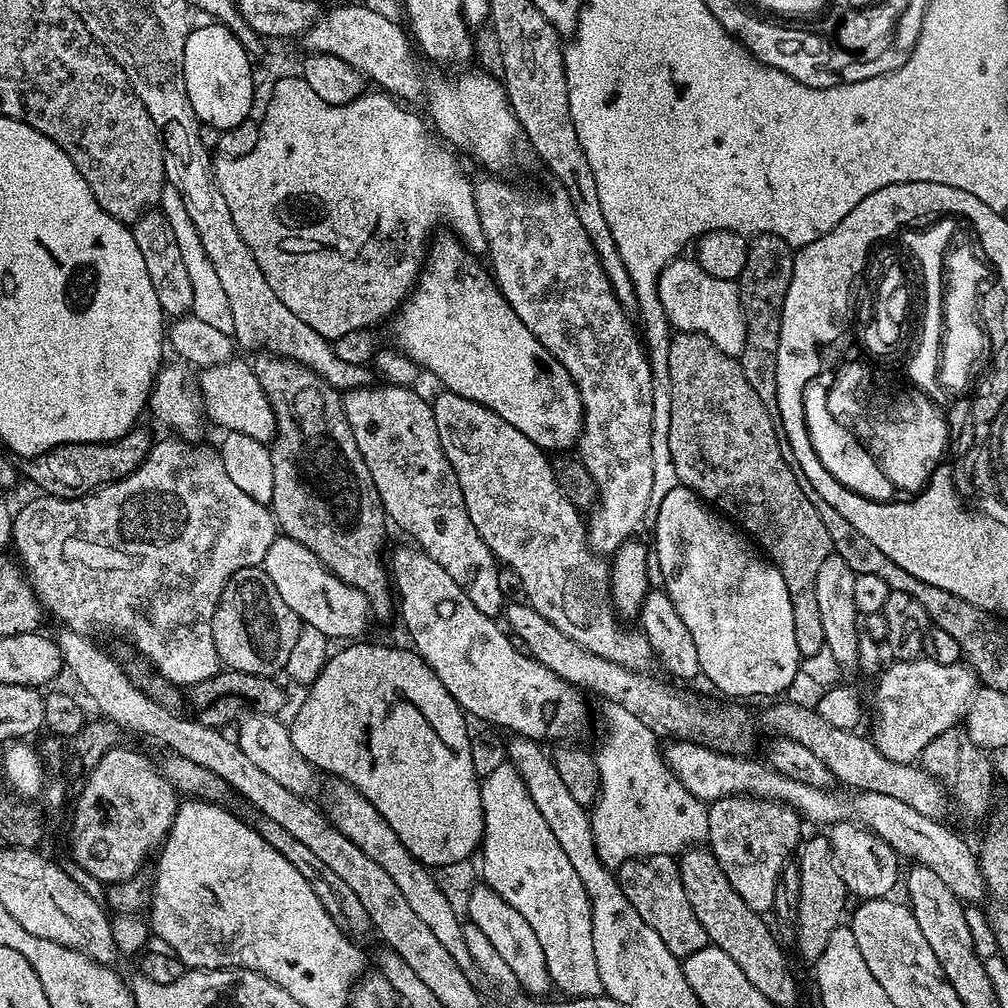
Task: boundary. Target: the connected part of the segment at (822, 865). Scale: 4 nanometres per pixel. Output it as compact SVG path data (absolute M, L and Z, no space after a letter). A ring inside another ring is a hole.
M827 835L812 836L803 841L804 857L798 860L800 865L800 906L796 910L796 944L800 947L800 956L808 962L816 961L826 950L826 942L830 942L830 934L841 927L844 907L850 901L850 893L842 882L842 874L832 857L832 843Z

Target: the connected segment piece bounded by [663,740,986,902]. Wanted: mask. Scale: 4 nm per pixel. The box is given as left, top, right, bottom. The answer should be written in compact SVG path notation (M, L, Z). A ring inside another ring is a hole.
M678 740L669 745L669 748L663 749L664 762L678 778L678 782L682 782L682 786L686 786L686 790L690 790L690 794L694 794L694 798L711 802L722 800L727 796L755 796L757 800L779 800L781 804L786 804L800 813L807 823L809 820L812 824L824 824L823 826L845 822L859 824L872 831L875 836L879 836L881 840L886 841L896 851L896 855L905 861L912 860L908 862L917 862L934 870L934 874L938 874L938 878L942 878L942 882L946 882L946 886L950 886L950 890L954 890L954 894L960 901L983 901L985 899L984 875L974 848L971 848L954 829L940 824L944 822L937 817L918 814L918 810L914 810L914 806L906 806L906 802L900 801L899 798L890 798L890 794L878 794L877 792L857 792L855 790L836 792L837 790L832 788L815 788L806 783L803 778L786 778L782 774L778 774L773 768L769 768L767 763L760 761L759 764L756 760L748 760L752 758L747 758L742 754L719 752L713 748L707 748L705 744L695 744L692 740Z

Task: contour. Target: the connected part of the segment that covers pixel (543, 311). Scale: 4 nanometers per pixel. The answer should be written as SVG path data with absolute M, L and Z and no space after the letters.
M477 179L475 181L472 193L476 199L476 213L482 222L486 256L492 259L490 271L500 288L500 293L504 295L506 302L510 302L514 314L518 314L518 318L522 318L522 322L526 322L526 330L530 330L530 334L534 334L534 338L538 338L538 342L542 342L542 346L546 346L546 350L550 350L550 354L554 354L554 358L558 358L558 362L562 362L562 366L566 366L570 378L574 378L574 386L578 386L580 391L582 406L584 407L584 425L580 431L578 441L578 459L590 472L594 482L597 483L597 494L599 496L598 503L589 511L586 520L588 545L600 556L608 558L615 555L617 549L637 533L635 532L636 528L639 529L643 525L646 506L650 503L650 493L654 486L654 461L652 455L650 455L650 418L654 414L654 394L652 393L652 370L649 364L649 353L642 343L642 336L637 325L635 328L628 321L631 320L629 313L625 312L624 307L618 302L618 298L610 286L610 278L606 278L606 270L602 270L602 266L598 262L598 254L594 250L586 230L582 230L582 222L578 222L578 218L574 214L574 206L568 195L564 193L563 188L553 187L552 196L535 196L534 193L523 192L522 189L515 188L512 184L503 184L500 181L503 179L484 179L488 180L479 181Z

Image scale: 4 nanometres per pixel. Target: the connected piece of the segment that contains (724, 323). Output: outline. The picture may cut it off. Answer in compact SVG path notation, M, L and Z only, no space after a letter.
M677 258L667 264L658 278L656 297L662 302L676 332L697 332L714 342L718 350L739 357L746 346L746 318L737 281L706 274L695 259Z

